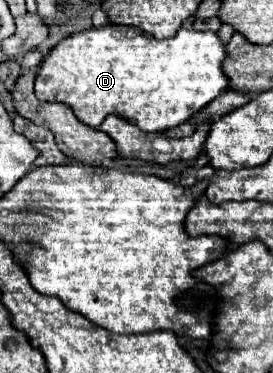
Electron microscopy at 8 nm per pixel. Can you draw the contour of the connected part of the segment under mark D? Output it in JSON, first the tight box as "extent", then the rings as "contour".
{"extent":[35,26,227,132],"contour":[[[133,26],[89,28],[63,38],[45,56],[35,78],[35,96],[45,102],[67,104],[75,116],[91,128],[97,128],[105,116],[115,114],[133,122],[143,132],[163,132],[191,120],[193,114],[205,108],[227,88],[227,78],[221,68],[223,60],[225,44],[215,32],[179,28],[173,38],[155,40]]]}

